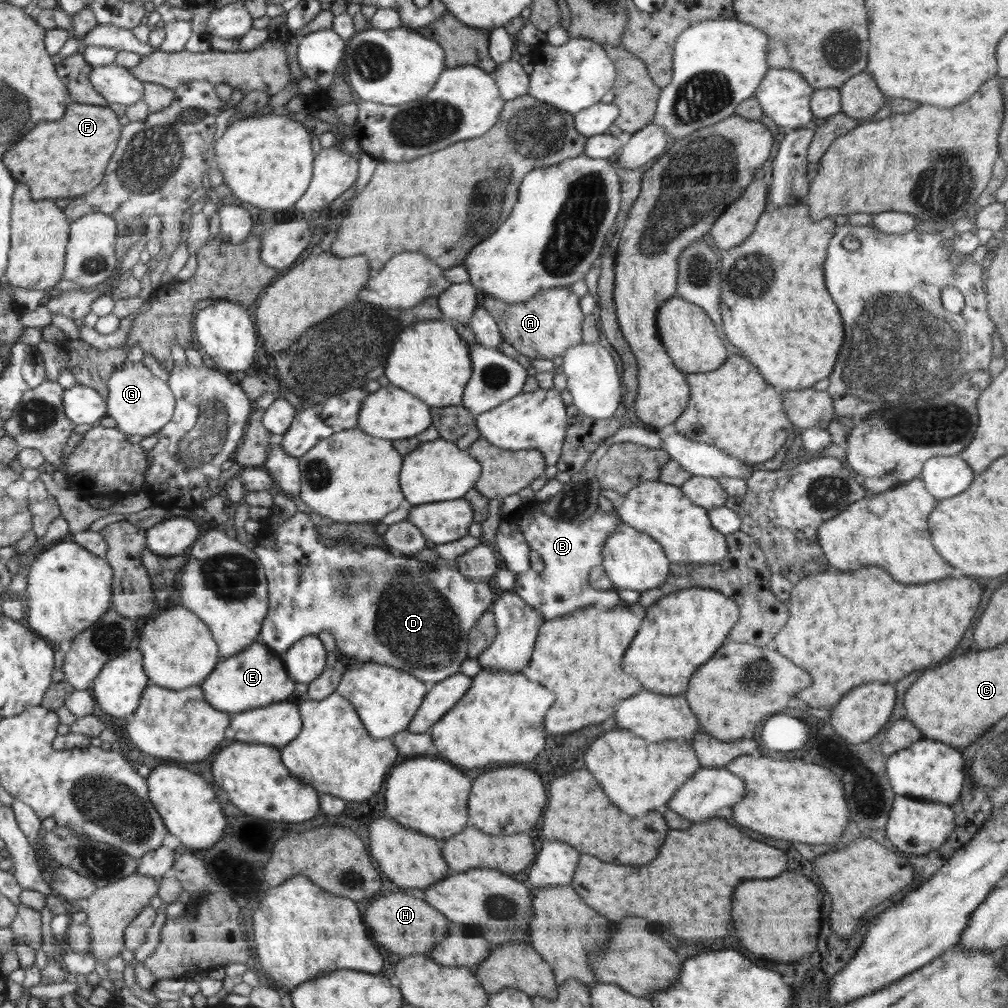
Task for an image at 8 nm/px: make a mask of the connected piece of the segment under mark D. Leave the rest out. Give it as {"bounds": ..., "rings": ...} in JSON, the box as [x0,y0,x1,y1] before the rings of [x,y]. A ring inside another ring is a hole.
{"bounds":[254,508,496,739],"rings":[[[274,508],[274,509],[273,509],[273,510],[272,510],[272,509],[271,509],[271,513],[270,513],[270,515],[268,515],[268,516],[267,516],[267,517],[266,517],[266,518],[264,518],[264,520],[263,520],[263,527],[264,527],[264,528],[265,528],[265,531],[264,531],[264,533],[263,533],[263,534],[262,534],[262,535],[260,535],[260,536],[258,536],[258,538],[257,538],[257,539],[259,539],[259,538],[260,538],[260,537],[261,537],[261,536],[266,536],[266,535],[268,535],[268,534],[270,534],[270,535],[272,535],[272,536],[273,536],[273,537],[274,537],[274,544],[276,544],[276,547],[275,547],[275,548],[265,548],[265,547],[264,547],[264,546],[262,546],[262,545],[259,545],[259,544],[258,544],[258,545],[257,545],[257,546],[256,546],[256,547],[255,547],[255,548],[254,548],[254,552],[257,552],[257,555],[258,555],[258,558],[259,558],[259,559],[260,559],[260,560],[261,560],[261,563],[262,563],[262,566],[264,566],[264,570],[266,570],[266,578],[267,578],[267,581],[268,581],[268,592],[269,592],[269,600],[268,600],[268,613],[267,613],[267,615],[266,615],[266,618],[264,618],[264,620],[263,620],[263,621],[262,621],[262,624],[261,624],[261,631],[260,631],[260,642],[262,642],[262,643],[264,643],[264,644],[266,644],[266,646],[269,646],[269,647],[270,647],[270,648],[273,648],[273,649],[274,649],[274,650],[275,650],[275,651],[276,651],[276,652],[279,652],[279,653],[280,653],[280,654],[284,654],[284,653],[285,653],[285,652],[286,652],[286,651],[288,651],[288,650],[289,650],[289,648],[290,648],[290,647],[292,647],[292,646],[293,646],[293,644],[294,644],[294,643],[297,643],[297,642],[298,642],[298,640],[300,640],[300,639],[304,639],[304,638],[305,638],[305,636],[308,636],[308,635],[318,635],[318,633],[319,633],[319,632],[322,632],[322,630],[327,630],[327,631],[328,631],[328,632],[330,632],[330,634],[332,634],[332,636],[334,636],[334,638],[335,638],[335,642],[336,642],[336,644],[337,644],[337,649],[336,649],[336,650],[338,650],[338,651],[337,651],[337,652],[338,652],[338,653],[339,653],[339,654],[342,654],[342,655],[343,655],[343,656],[346,656],[346,658],[349,658],[349,660],[350,660],[350,662],[351,662],[351,664],[350,664],[350,665],[349,665],[349,667],[348,667],[348,668],[347,668],[347,669],[346,669],[346,671],[345,671],[345,673],[344,673],[344,674],[343,674],[343,675],[342,675],[342,678],[341,678],[341,681],[340,681],[340,682],[339,682],[339,685],[338,685],[338,686],[337,686],[337,693],[338,693],[338,694],[341,694],[341,695],[342,695],[342,696],[343,696],[343,697],[346,697],[346,700],[349,700],[349,701],[350,701],[350,702],[351,702],[351,703],[352,703],[352,706],[353,706],[353,707],[354,707],[354,708],[355,708],[355,709],[356,709],[356,712],[357,712],[357,713],[358,713],[358,716],[359,716],[359,717],[360,717],[360,720],[361,720],[361,721],[362,721],[362,724],[363,724],[363,725],[364,725],[364,726],[365,726],[365,727],[366,727],[366,730],[367,730],[367,731],[368,731],[368,734],[369,734],[369,735],[370,735],[370,736],[371,736],[371,737],[372,737],[372,738],[374,738],[374,739],[380,739],[380,738],[389,738],[389,737],[391,737],[391,736],[392,736],[392,735],[393,735],[393,734],[396,734],[396,733],[398,733],[398,732],[402,732],[402,731],[403,731],[403,730],[407,730],[407,728],[408,728],[408,725],[409,725],[409,724],[410,724],[410,721],[411,721],[411,720],[412,720],[412,719],[413,719],[413,718],[414,718],[414,715],[415,715],[415,714],[416,714],[416,711],[417,711],[417,710],[418,710],[418,708],[420,708],[420,705],[421,705],[421,704],[422,704],[422,701],[423,701],[423,700],[424,700],[424,697],[425,697],[425,696],[426,696],[426,693],[427,693],[427,692],[428,692],[428,691],[429,691],[429,689],[430,689],[430,688],[432,688],[432,687],[433,687],[433,686],[434,686],[434,685],[435,685],[435,684],[436,684],[436,683],[437,683],[437,682],[440,682],[440,681],[441,681],[441,680],[444,680],[444,679],[446,679],[446,678],[448,678],[448,676],[452,676],[452,675],[453,675],[453,674],[456,674],[456,673],[458,673],[458,672],[460,672],[460,671],[459,671],[459,670],[460,670],[460,665],[461,665],[461,664],[462,664],[462,662],[464,662],[464,660],[466,660],[466,659],[468,659],[468,658],[469,658],[469,656],[468,656],[468,653],[467,653],[467,650],[468,650],[468,632],[470,632],[470,629],[471,629],[471,628],[472,628],[472,627],[473,627],[473,626],[474,626],[474,625],[475,625],[475,624],[476,624],[476,621],[477,621],[477,620],[478,620],[478,619],[479,619],[479,618],[480,618],[480,617],[481,617],[481,616],[482,616],[482,615],[483,615],[483,614],[484,614],[484,613],[486,613],[486,612],[487,612],[487,611],[489,611],[489,610],[490,610],[490,609],[491,609],[491,607],[492,607],[492,606],[493,606],[493,603],[494,603],[494,602],[495,602],[495,599],[496,599],[496,594],[495,594],[495,592],[494,592],[494,588],[493,588],[493,587],[492,587],[492,586],[491,586],[491,583],[490,583],[490,581],[489,581],[489,580],[486,580],[486,581],[478,581],[478,580],[474,580],[474,579],[469,579],[469,578],[466,578],[466,577],[465,577],[465,576],[462,576],[462,575],[461,575],[461,574],[460,574],[460,573],[459,573],[459,571],[458,571],[458,570],[457,570],[457,567],[456,567],[456,566],[455,566],[455,565],[454,565],[454,563],[453,563],[453,561],[449,561],[449,560],[446,560],[446,559],[442,559],[442,558],[438,558],[438,559],[437,559],[437,560],[435,560],[435,561],[434,561],[434,562],[430,562],[430,563],[428,563],[428,562],[425,562],[425,561],[421,561],[421,560],[420,560],[420,559],[415,559],[415,558],[414,558],[414,557],[410,557],[410,556],[406,556],[406,555],[403,555],[403,554],[402,554],[402,553],[400,553],[400,552],[395,552],[395,551],[387,551],[387,550],[386,550],[386,549],[383,549],[383,548],[382,548],[382,547],[364,547],[364,546],[360,546],[360,547],[356,547],[356,546],[355,546],[355,543],[354,543],[354,542],[352,542],[352,540],[346,540],[346,538],[343,538],[343,539],[342,539],[342,540],[340,540],[340,541],[339,541],[339,540],[336,540],[336,542],[330,542],[330,543],[326,543],[326,538],[324,538],[324,536],[320,536],[320,534],[318,534],[318,531],[317,531],[317,528],[316,528],[316,527],[315,527],[315,524],[314,524],[314,523],[313,523],[313,522],[312,522],[312,521],[311,521],[311,518],[310,518],[310,516],[309,516],[309,514],[308,514],[308,513],[304,513],[304,512],[301,512],[301,511],[299,511],[299,510],[298,510],[298,511],[297,511],[297,513],[295,513],[295,514],[294,514],[294,515],[293,515],[293,516],[292,516],[292,517],[290,517],[290,518],[288,518],[288,519],[287,519],[287,520],[285,520],[285,521],[283,521],[283,522],[282,522],[282,523],[280,523],[280,524],[279,524],[279,525],[278,525],[278,526],[277,526],[277,527],[274,527],[274,529],[272,529],[272,526],[271,526],[271,523],[270,523],[270,516],[271,516],[271,515],[272,515],[272,514],[280,514],[280,513],[281,513],[281,512],[280,512],[280,510],[277,510],[277,509],[276,509],[276,508]]]}

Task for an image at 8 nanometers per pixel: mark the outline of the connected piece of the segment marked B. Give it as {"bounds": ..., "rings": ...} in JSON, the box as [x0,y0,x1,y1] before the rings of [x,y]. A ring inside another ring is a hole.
{"bounds":[502,501,622,620],"rings":[[[539,501],[522,504],[517,512],[502,518],[502,521],[514,521],[524,538],[544,562],[542,572],[533,569],[517,573],[512,590],[532,606],[536,612],[541,612],[545,620],[566,616],[579,608],[592,605],[602,605],[604,608],[614,608],[622,605],[616,588],[598,590],[588,582],[589,572],[602,564],[606,539],[614,534],[621,523],[619,514],[615,511],[606,512],[600,507],[588,520],[578,524],[568,521],[554,520],[545,515]]]}

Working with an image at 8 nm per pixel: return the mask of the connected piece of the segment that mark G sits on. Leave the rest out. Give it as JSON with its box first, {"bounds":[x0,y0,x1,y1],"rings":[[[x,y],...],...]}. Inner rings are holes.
{"bounds":[109,362,176,437],"rings":[[[126,362],[124,367],[113,372],[109,378],[109,416],[116,421],[116,428],[125,435],[139,434],[146,437],[156,434],[176,410],[176,397],[164,380],[154,376],[148,367],[141,362]]]}

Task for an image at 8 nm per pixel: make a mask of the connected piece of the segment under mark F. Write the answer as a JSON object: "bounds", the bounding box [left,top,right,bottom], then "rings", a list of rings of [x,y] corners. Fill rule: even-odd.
{"bounds":[6,104,120,199],"rings":[[[70,104],[64,120],[38,124],[26,140],[20,140],[6,152],[6,168],[18,176],[18,182],[30,184],[34,188],[33,199],[61,199],[82,196],[94,190],[107,167],[110,157],[117,147],[120,124],[114,111],[109,107],[93,104]]]}

